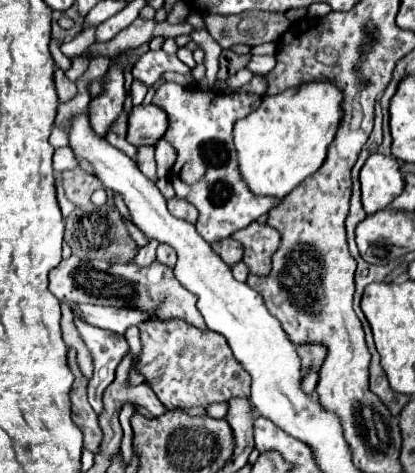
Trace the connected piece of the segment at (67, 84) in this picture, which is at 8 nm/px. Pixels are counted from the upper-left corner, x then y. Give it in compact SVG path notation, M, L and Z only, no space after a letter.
M56 69L56 73L54 73L54 81L56 81L56 91L58 91L58 97L60 97L60 103L66 103L66 101L70 101L70 99L76 97L76 93L78 93L76 83L68 81L66 75L64 75L64 71Z

